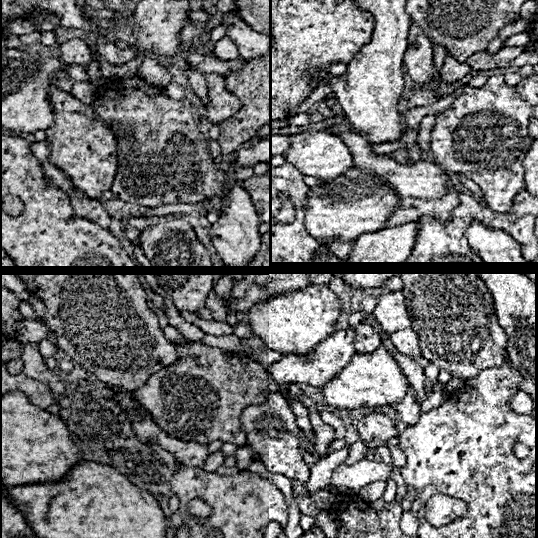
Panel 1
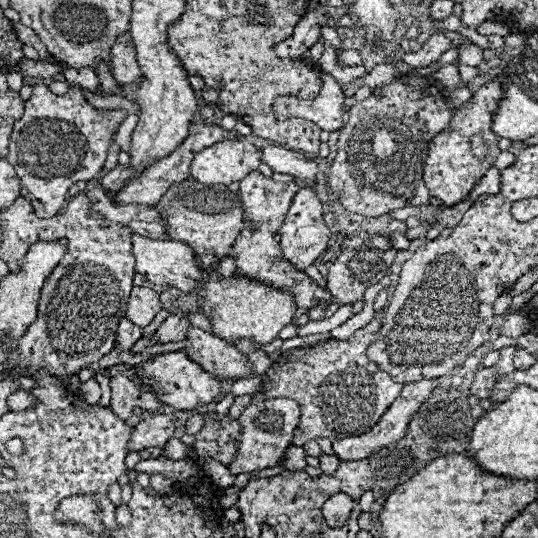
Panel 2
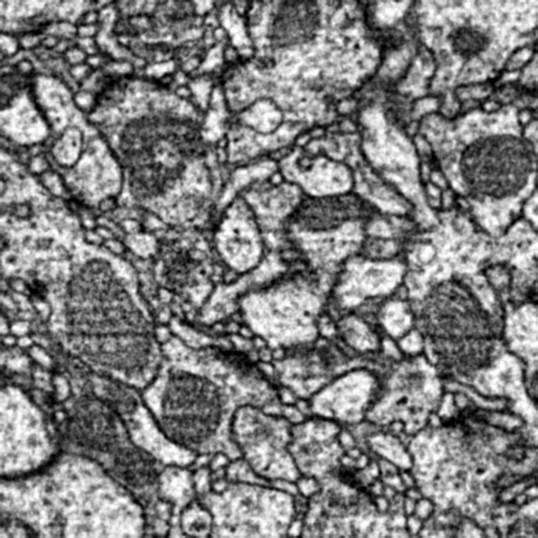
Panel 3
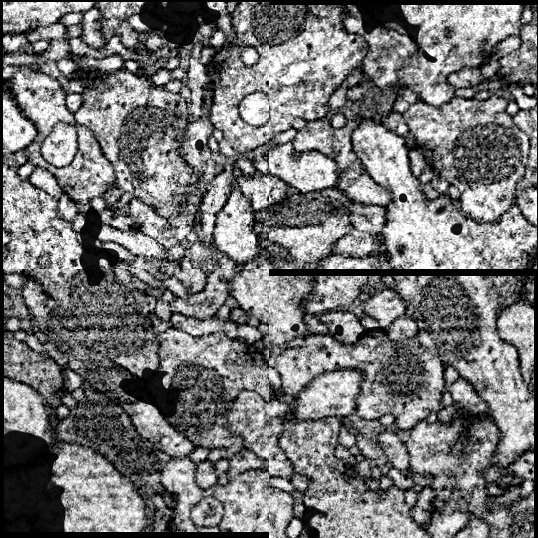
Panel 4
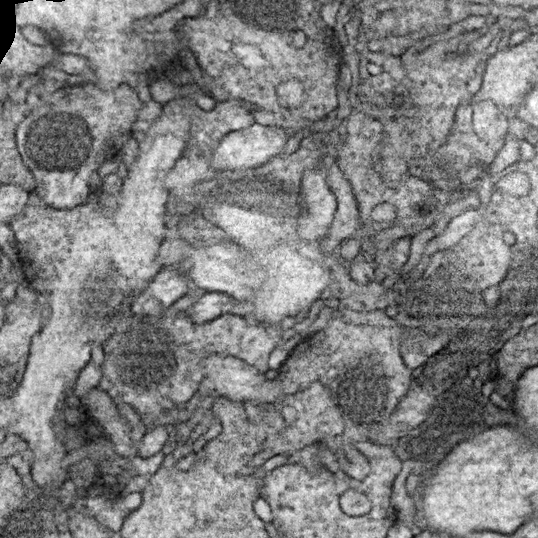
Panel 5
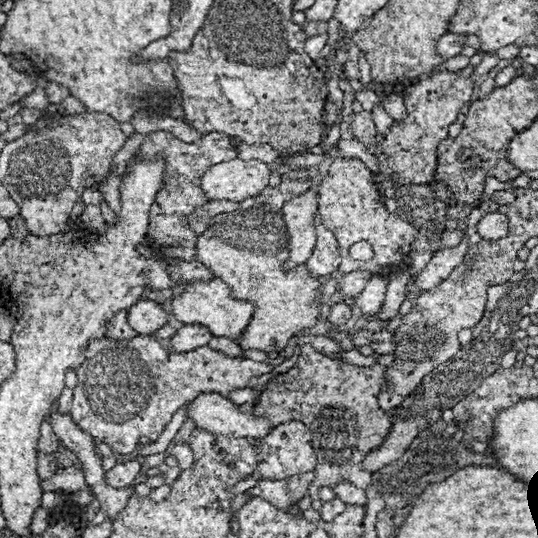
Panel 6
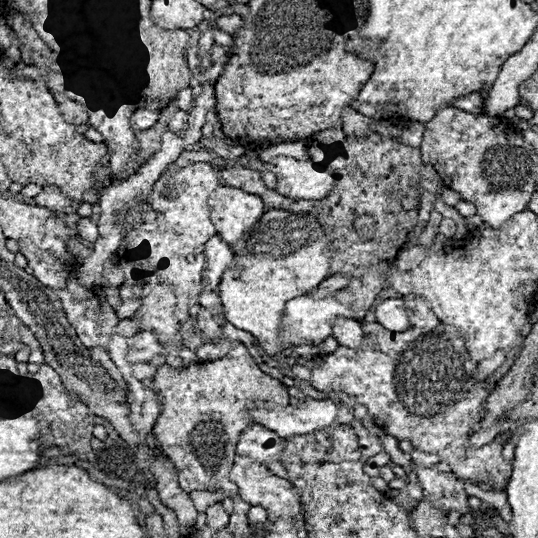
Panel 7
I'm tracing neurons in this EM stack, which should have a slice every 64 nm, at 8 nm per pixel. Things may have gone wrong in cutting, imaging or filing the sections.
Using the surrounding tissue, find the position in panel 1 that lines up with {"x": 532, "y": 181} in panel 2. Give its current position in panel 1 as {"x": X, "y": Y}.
{"x": 6, "y": 178}

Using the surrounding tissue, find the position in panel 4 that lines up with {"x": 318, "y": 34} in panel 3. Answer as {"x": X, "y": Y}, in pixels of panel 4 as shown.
{"x": 302, "y": 28}

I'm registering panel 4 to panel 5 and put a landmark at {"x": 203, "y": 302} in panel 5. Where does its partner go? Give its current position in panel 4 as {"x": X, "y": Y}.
{"x": 344, "y": 320}

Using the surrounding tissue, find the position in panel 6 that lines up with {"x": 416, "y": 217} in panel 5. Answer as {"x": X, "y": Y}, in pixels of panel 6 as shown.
{"x": 394, "y": 255}

